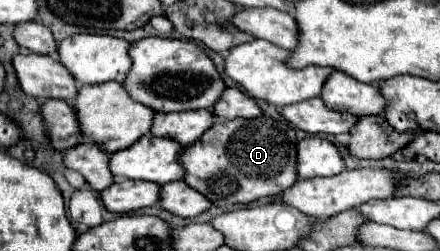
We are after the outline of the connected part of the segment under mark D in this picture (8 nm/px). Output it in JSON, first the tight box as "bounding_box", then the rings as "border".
{"bounding_box":[180,116,298,206],"border":[[[268,116],[260,118],[234,118],[234,120],[220,120],[216,122],[206,134],[188,146],[180,154],[180,162],[186,170],[186,184],[204,194],[208,200],[212,200],[214,206],[232,206],[232,204],[250,204],[268,198],[278,196],[282,190],[288,190],[298,180],[296,170],[296,130],[288,122],[274,120]]]}

